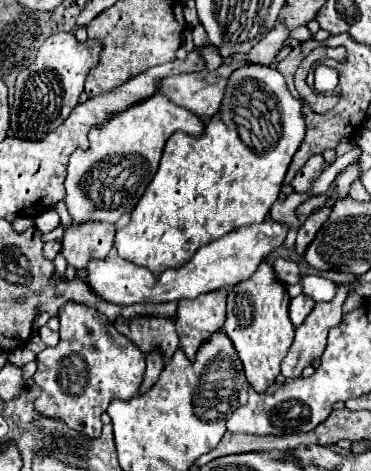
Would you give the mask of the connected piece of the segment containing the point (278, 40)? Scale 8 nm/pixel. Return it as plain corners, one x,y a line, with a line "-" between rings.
278,21
278,25
252,49
252,53
246,53
244,57
232,57
232,59
236,63
240,61
252,61
252,63
262,63
262,65
276,63
276,57
282,51
286,39
288,39
288,29
284,21

